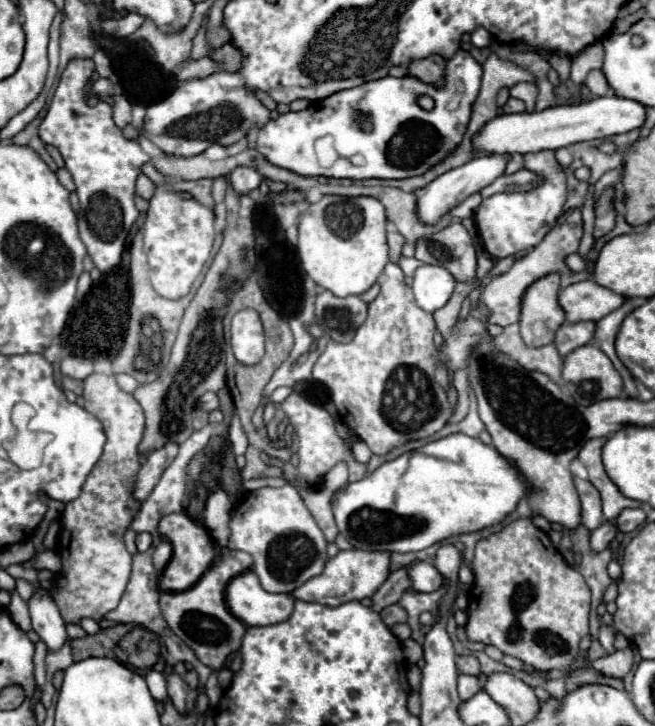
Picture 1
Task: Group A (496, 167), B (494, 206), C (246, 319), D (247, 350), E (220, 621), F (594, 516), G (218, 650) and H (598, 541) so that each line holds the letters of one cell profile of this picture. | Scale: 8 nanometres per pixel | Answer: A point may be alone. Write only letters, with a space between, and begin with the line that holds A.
A
B
C D
E G
F
H

